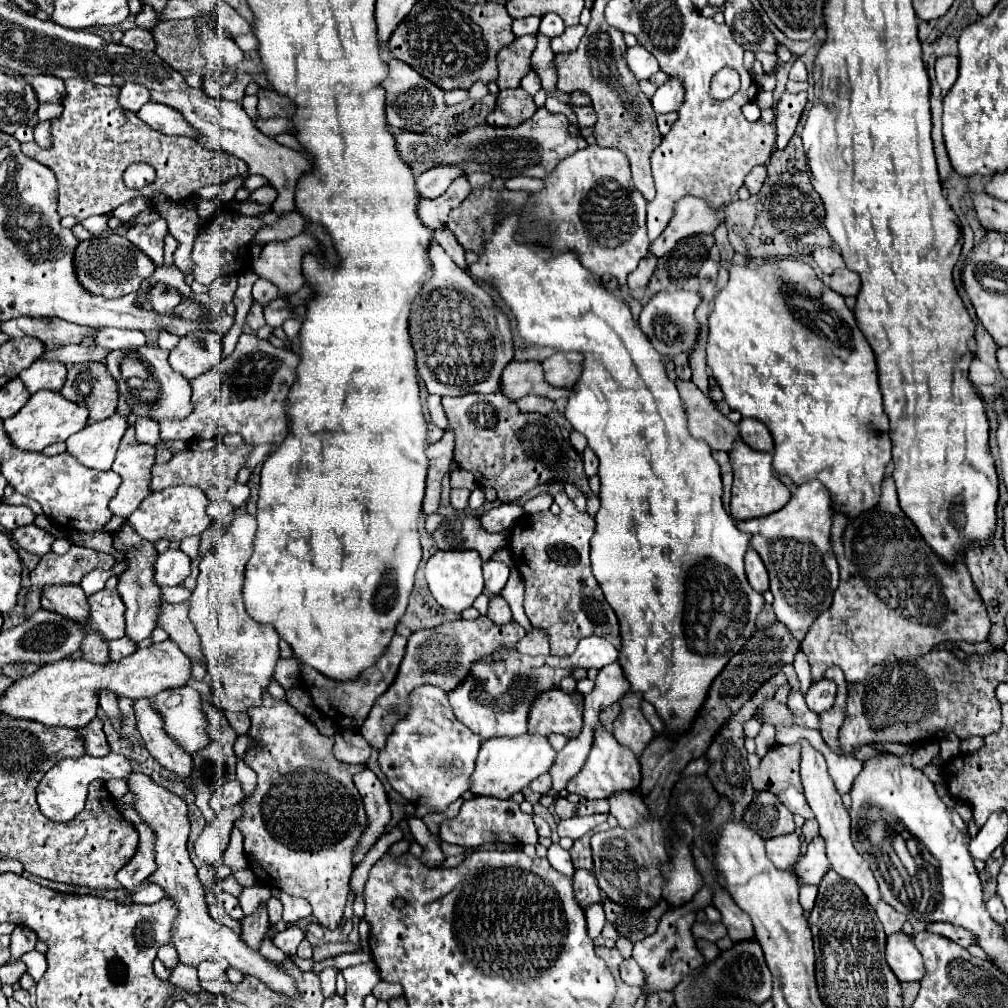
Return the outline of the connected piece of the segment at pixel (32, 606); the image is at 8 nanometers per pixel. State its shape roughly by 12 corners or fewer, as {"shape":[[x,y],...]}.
{"shape":[[85,546],[49,552],[31,572],[27,616],[45,584],[79,584],[95,568],[111,570],[111,554]]}

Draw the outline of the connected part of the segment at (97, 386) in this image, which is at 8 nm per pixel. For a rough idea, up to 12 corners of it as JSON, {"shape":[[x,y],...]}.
{"shape":[[69,364],[61,394],[89,410],[87,426],[117,412],[105,364]]}

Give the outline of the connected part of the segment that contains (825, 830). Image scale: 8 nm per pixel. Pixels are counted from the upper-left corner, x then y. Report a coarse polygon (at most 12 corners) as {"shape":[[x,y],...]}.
{"shape":[[805,738],[801,782],[831,868],[877,906],[877,880],[851,842],[849,812]]}

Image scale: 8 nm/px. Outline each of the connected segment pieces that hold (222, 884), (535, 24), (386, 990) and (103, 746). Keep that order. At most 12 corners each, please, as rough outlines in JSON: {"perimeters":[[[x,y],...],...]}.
{"perimeters":[[[233,876],[215,880],[213,894],[227,892],[239,896],[241,886]],[[527,16],[513,22],[513,34],[537,34],[539,18]],[[381,980],[372,992],[377,999],[388,1001],[403,994],[397,983]],[[93,718],[77,728],[89,756],[109,754],[103,722]]]}

